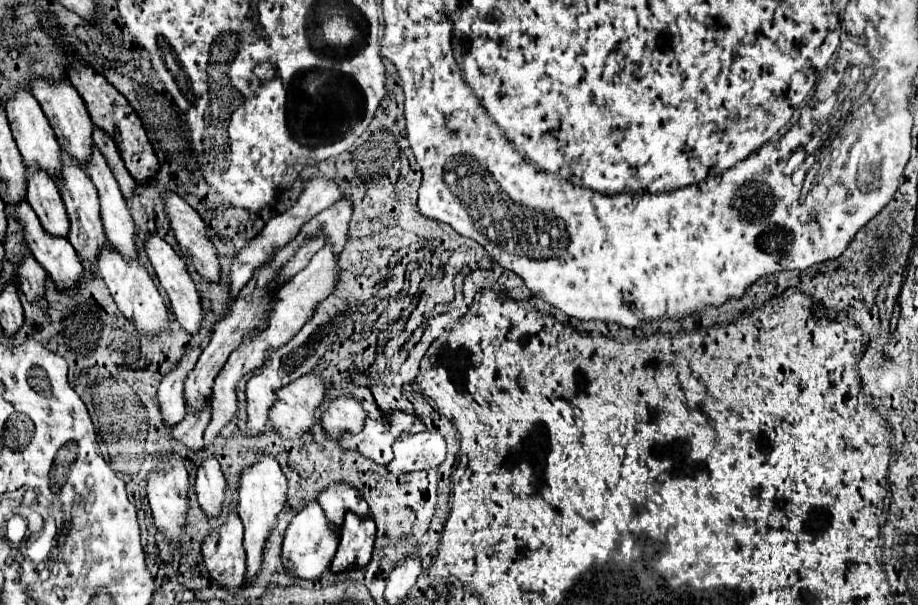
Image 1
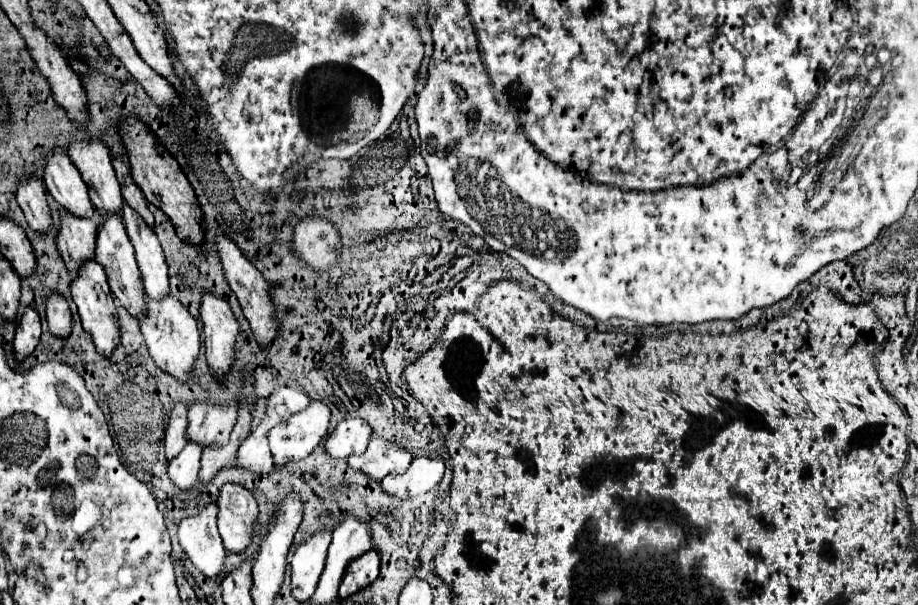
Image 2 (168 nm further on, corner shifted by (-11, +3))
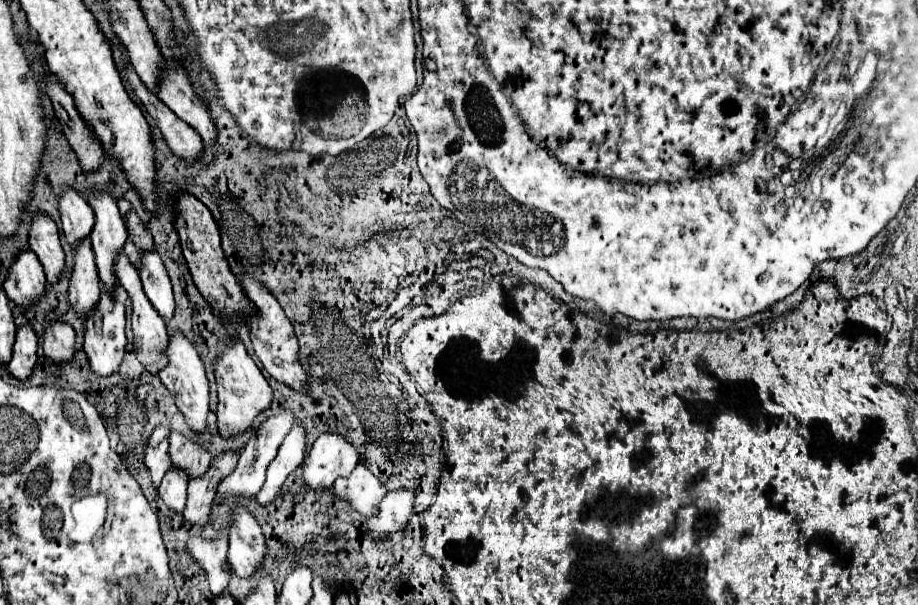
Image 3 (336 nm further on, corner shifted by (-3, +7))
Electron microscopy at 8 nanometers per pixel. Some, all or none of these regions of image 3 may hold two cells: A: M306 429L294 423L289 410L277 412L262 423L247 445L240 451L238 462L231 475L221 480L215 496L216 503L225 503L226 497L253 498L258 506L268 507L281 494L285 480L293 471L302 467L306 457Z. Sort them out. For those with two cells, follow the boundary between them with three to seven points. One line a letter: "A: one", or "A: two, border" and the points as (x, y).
A: two, border (294, 423), (284, 436), (276, 455), (266, 467), (265, 479), (260, 491), (252, 497)

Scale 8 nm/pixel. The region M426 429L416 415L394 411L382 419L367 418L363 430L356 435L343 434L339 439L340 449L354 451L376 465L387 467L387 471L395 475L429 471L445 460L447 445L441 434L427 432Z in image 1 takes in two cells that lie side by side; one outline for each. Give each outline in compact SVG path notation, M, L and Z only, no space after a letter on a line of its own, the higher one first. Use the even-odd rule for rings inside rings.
M394 411L392 414L385 416L382 419L367 418L364 423L363 430L358 434L353 435L345 433L340 437L340 449L351 450L364 456L367 460L371 460L382 467L394 461L393 444L399 440L404 434L412 435L426 431L426 425L418 419L416 415L405 413L403 411Z
M427 431L404 434L393 444L394 461L388 465L387 471L399 475L436 468L447 454L444 440L441 434Z

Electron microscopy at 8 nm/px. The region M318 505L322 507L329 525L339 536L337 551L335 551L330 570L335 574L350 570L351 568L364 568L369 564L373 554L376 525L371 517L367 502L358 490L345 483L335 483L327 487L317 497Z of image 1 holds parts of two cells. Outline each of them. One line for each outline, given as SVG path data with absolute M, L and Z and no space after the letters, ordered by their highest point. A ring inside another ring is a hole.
M332 484L317 498L318 505L322 507L326 519L329 519L329 525L339 537L347 513L354 513L360 518L371 517L367 502L358 490L348 484Z
M347 513L339 537L330 570L335 574L351 568L364 568L373 554L376 525L372 517L360 518L354 513Z

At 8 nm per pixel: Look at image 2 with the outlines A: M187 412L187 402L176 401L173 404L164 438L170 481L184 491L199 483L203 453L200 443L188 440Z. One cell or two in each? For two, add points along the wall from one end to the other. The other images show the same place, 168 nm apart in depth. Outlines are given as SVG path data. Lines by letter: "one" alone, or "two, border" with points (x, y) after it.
A: two, border (188, 440), (179, 451), (168, 460)

